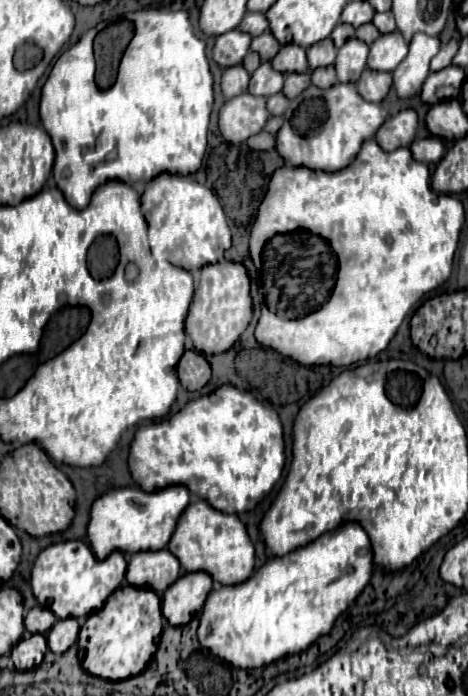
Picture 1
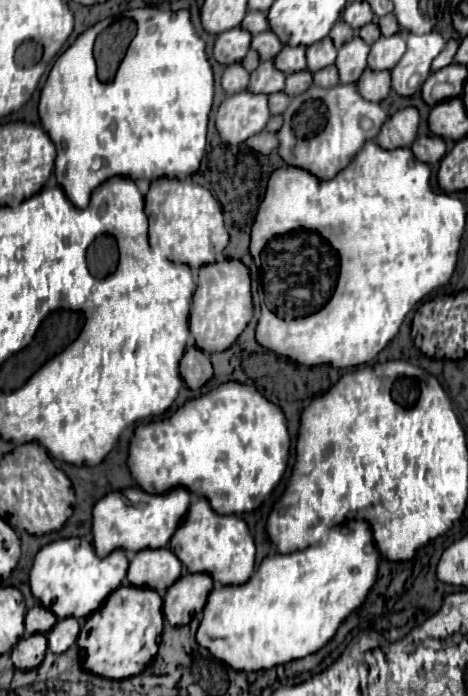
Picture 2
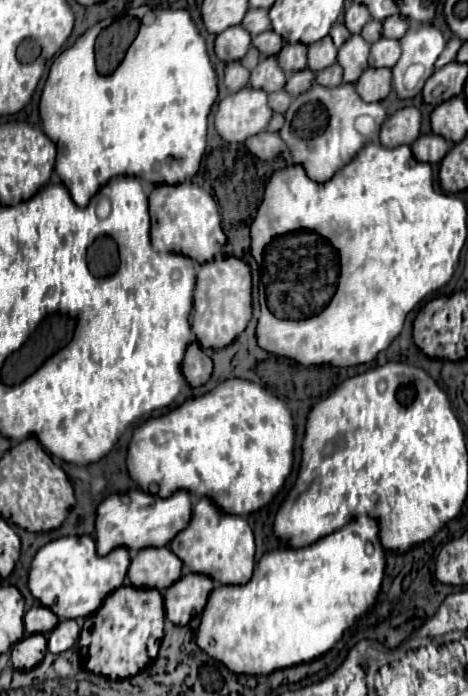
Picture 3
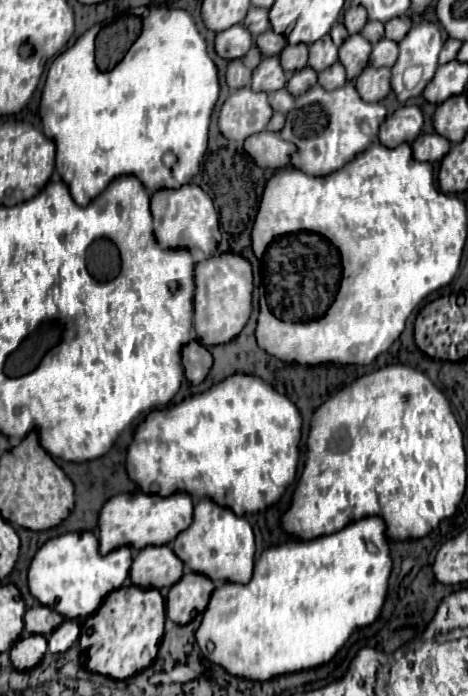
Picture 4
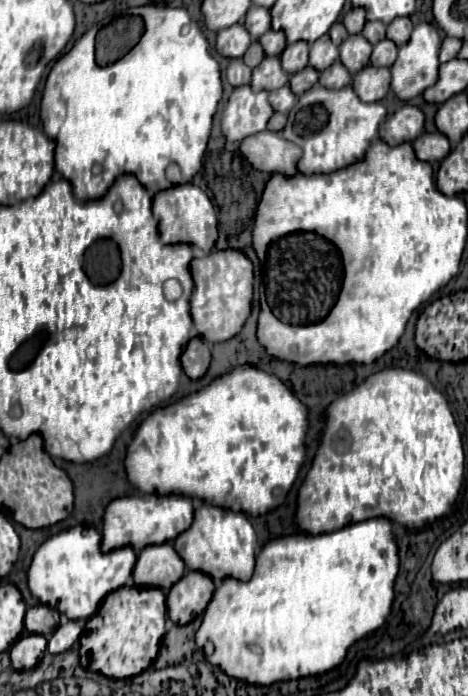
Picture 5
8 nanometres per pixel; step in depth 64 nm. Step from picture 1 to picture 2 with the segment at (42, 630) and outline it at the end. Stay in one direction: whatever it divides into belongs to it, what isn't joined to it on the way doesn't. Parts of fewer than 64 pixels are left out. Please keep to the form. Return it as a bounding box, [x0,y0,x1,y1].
[24,606,58,634]

